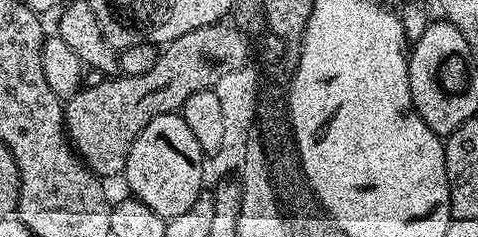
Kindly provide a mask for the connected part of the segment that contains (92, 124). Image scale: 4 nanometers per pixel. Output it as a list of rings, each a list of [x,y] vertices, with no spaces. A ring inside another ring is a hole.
[[[214,23],[206,25],[204,28],[193,29],[192,32],[185,33],[177,37],[176,40],[167,43],[158,53],[159,56],[154,64],[146,71],[130,76],[106,76],[95,86],[83,85],[81,89],[65,99],[64,113],[66,116],[66,137],[70,140],[75,154],[86,163],[86,166],[93,174],[97,174],[103,180],[109,180],[123,173],[128,160],[128,152],[140,136],[140,132],[156,116],[173,114],[181,111],[184,100],[192,96],[192,92],[209,90],[215,87],[220,77],[227,72],[243,69],[247,64],[250,52],[250,40],[233,25],[226,26],[227,23]]]

